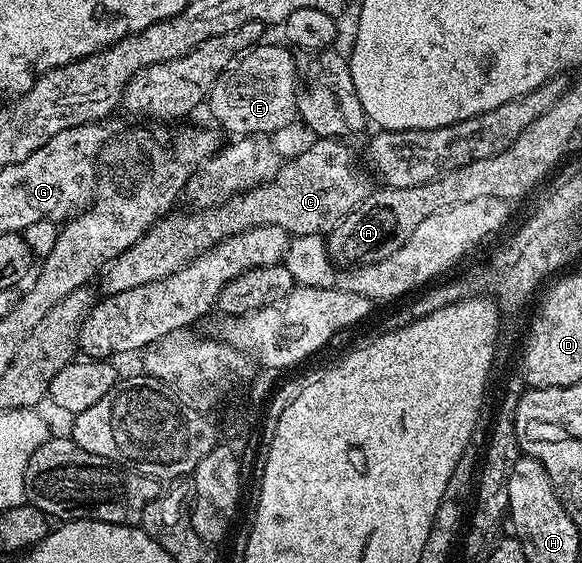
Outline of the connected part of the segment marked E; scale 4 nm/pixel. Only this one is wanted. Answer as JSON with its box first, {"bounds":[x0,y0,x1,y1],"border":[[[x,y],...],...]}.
{"bounds":[209,43,297,135],"border":[[[260,43],[254,49],[248,49],[232,68],[219,76],[217,83],[213,83],[209,106],[215,116],[214,124],[220,130],[235,133],[231,135],[263,135],[259,133],[275,133],[296,120],[297,61],[295,65],[290,48],[267,44]]]}

